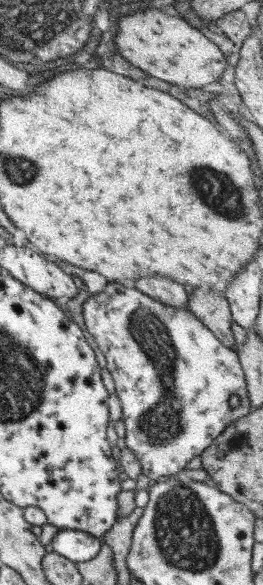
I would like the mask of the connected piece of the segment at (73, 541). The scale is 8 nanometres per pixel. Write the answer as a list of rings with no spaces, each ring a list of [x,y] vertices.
[[[62,529],[50,540],[49,550],[76,564],[92,560],[100,551],[102,544],[102,540],[90,534]]]

